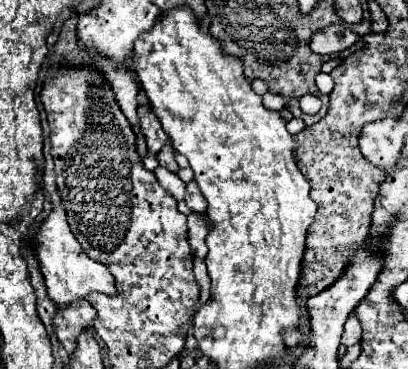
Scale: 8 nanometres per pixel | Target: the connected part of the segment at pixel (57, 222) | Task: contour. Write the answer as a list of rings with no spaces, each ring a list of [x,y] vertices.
[[[57,207],[51,211],[51,215],[39,227],[35,241],[37,241],[37,257],[41,263],[41,273],[45,277],[47,293],[59,307],[69,307],[75,301],[83,301],[87,299],[89,293],[95,293],[95,291],[105,293],[109,297],[115,295],[117,287],[115,287],[113,275],[107,271],[105,265],[93,261],[77,243],[77,239],[73,237],[67,225],[67,215],[63,207]]]

